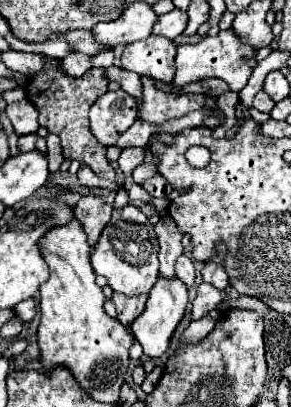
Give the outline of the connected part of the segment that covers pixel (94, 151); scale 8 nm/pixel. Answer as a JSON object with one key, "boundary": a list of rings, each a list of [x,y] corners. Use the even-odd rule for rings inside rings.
{"boundary":[[[45,59],[43,71],[39,71],[35,77],[29,79],[25,93],[27,93],[27,99],[39,111],[39,125],[45,127],[49,133],[59,135],[65,159],[69,159],[69,161],[77,159],[79,163],[89,165],[95,175],[109,179],[109,181],[115,181],[117,179],[115,169],[109,165],[109,161],[105,157],[105,147],[91,135],[89,117],[87,117],[89,107],[97,101],[99,95],[103,95],[107,91],[107,85],[109,85],[109,79],[107,79],[105,69],[87,71],[81,77],[69,77],[63,71],[61,61]]]}

